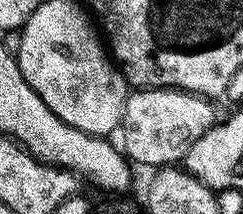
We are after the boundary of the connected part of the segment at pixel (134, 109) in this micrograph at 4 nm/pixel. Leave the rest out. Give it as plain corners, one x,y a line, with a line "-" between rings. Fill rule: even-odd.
154,88
134,91
131,100
132,102
126,103
125,114
119,128
122,133
125,131
131,147
142,148
142,152
137,156
141,164
176,165
193,145
193,141
209,131
215,123
213,108
209,105
212,103
196,94
168,88
-
181,108
185,112
193,108
193,116
184,116

